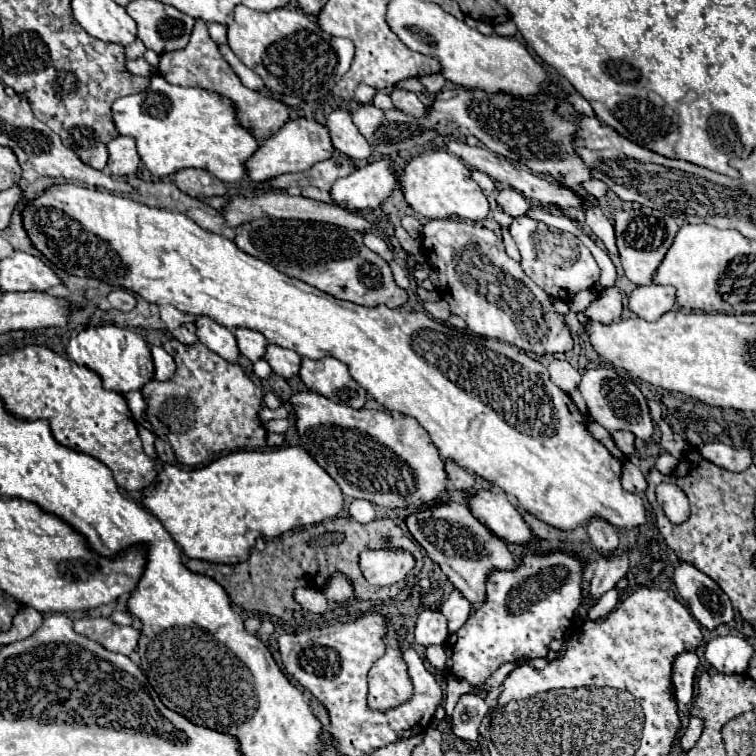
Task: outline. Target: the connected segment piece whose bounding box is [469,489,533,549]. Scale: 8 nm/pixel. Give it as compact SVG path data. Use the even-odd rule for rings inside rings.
M487 489L469 495L471 513L487 525L499 539L507 539L507 543L523 545L529 549L533 545L533 531L523 521L517 507L509 501L505 493L491 493Z

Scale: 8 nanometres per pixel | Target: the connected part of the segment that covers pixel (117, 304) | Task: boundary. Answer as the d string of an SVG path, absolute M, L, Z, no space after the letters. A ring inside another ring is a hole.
M115 289L115 291L111 291L109 295L107 295L107 299L109 299L109 303L111 303L111 307L113 309L117 309L117 311L131 311L133 307L135 307L135 297L133 297L133 293L131 291L127 291L127 289Z

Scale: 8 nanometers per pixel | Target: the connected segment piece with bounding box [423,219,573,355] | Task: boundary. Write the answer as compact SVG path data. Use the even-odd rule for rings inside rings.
M459 219L427 221L423 225L423 251L427 259L431 261L431 267L439 275L441 299L449 303L453 315L459 315L467 323L469 331L481 337L497 339L503 343L513 343L525 353L533 353L533 355L563 355L573 349L573 337L565 325L565 317L553 309L547 293L539 289L523 273L519 263L507 257L503 241L487 227L479 223L465 223Z

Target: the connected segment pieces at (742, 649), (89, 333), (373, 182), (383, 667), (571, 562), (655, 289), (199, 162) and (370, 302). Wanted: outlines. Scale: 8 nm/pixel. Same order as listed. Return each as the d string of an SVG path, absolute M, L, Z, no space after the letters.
M735 635L715 637L705 647L707 661L719 673L747 673L747 667L753 655L755 655L755 649L751 647L751 643Z
M97 325L83 329L79 335L70 339L66 355L77 365L95 371L101 377L103 387L119 395L141 389L145 383L153 381L155 375L155 365L147 341L139 333L117 325Z
M379 159L335 181L335 185L329 189L329 195L333 205L353 213L377 209L391 195L395 185L397 177L391 161Z
M389 647L369 671L369 707L375 711L387 711L405 703L411 695L413 685L409 681L401 651Z
M567 553L527 555L515 571L493 571L487 579L487 601L475 613L471 613L467 623L445 643L447 669L451 669L455 677L467 679L467 683L479 687L503 663L515 661L519 657L545 657L549 641L555 637L565 637L571 631L571 625L575 627L575 615L583 603L581 575L583 561Z
M663 285L635 287L627 297L629 311L645 321L657 321L663 313L673 309L673 305L675 305L675 289Z
M161 75L151 77L147 91L117 99L111 113L119 135L135 139L143 165L157 177L195 167L207 169L223 183L235 183L247 175L245 161L259 147L255 137L235 121L227 99L211 91L171 85Z
M255 219L251 223L245 223L235 229L235 245L245 251L247 255L253 255L261 261L273 263L273 267L289 277L295 277L303 283L309 283L317 287L323 293L329 293L337 299L345 299L363 307L377 307L387 305L389 309L399 309L407 301L407 291L397 287L393 273L385 259L381 259L377 253L367 249L363 245L363 237L359 231L349 231L337 225L327 223L313 223L313 221L297 221L297 219Z

